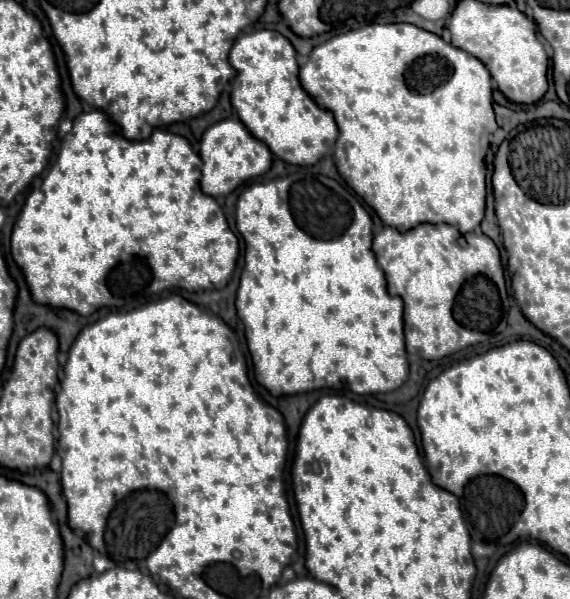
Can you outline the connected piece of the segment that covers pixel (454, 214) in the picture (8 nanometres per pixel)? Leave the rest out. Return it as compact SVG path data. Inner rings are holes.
M390 23L390 25L366 25L358 31L348 31L342 35L332 37L330 41L318 45L304 67L300 67L300 85L302 89L316 101L318 107L330 111L334 115L334 121L340 129L340 135L334 145L334 159L336 169L340 177L364 199L366 205L370 205L384 225L394 227L396 231L404 233L414 229L420 223L448 223L454 225L462 235L474 231L486 209L486 165L484 157L488 151L488 137L496 131L494 111L492 111L492 79L486 71L486 67L472 55L452 47L442 37L428 33L416 25L410 23Z

